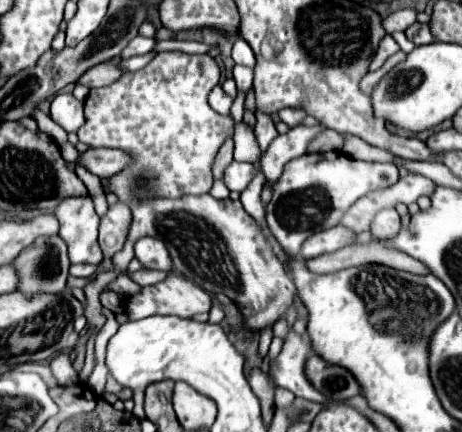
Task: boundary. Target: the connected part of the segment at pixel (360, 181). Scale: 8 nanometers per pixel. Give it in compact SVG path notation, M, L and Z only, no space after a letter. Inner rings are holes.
M340 152L302 154L284 166L282 176L272 184L272 198L266 206L266 224L278 244L298 256L308 236L340 224L344 212L364 194L398 182L398 166L382 162L364 162Z

